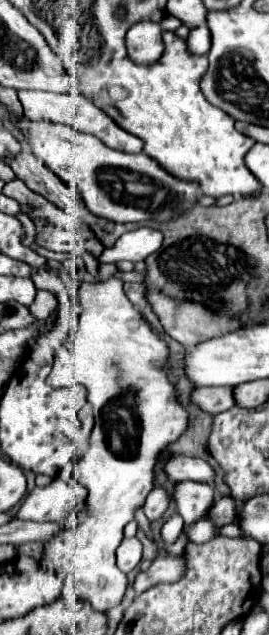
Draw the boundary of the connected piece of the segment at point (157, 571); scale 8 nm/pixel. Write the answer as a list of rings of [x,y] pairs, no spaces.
[[[163,550],[159,552],[157,560],[149,566],[149,570],[139,572],[131,584],[131,588],[135,590],[135,594],[141,594],[145,590],[149,590],[153,584],[159,582],[175,582],[179,580],[179,576],[183,574],[183,558],[177,556],[169,556]]]

